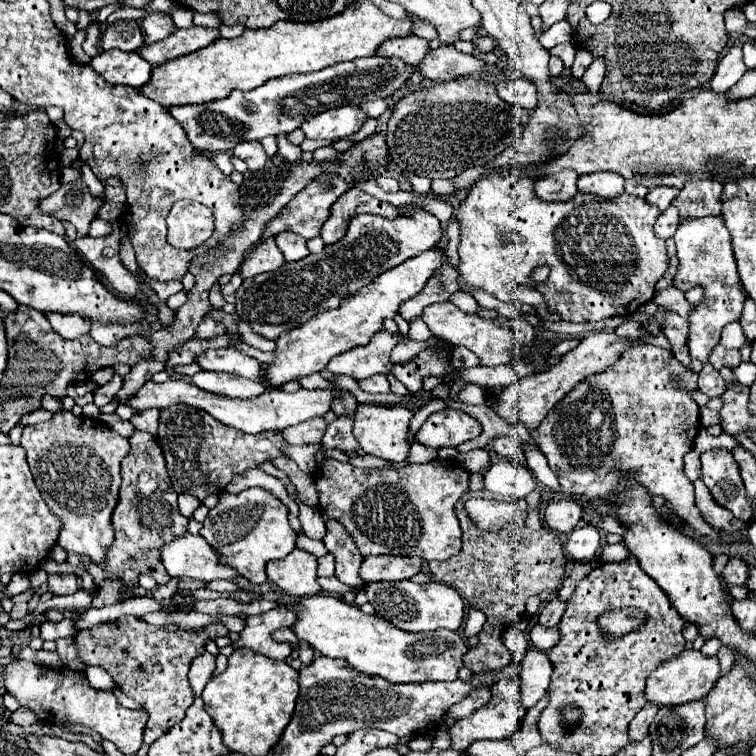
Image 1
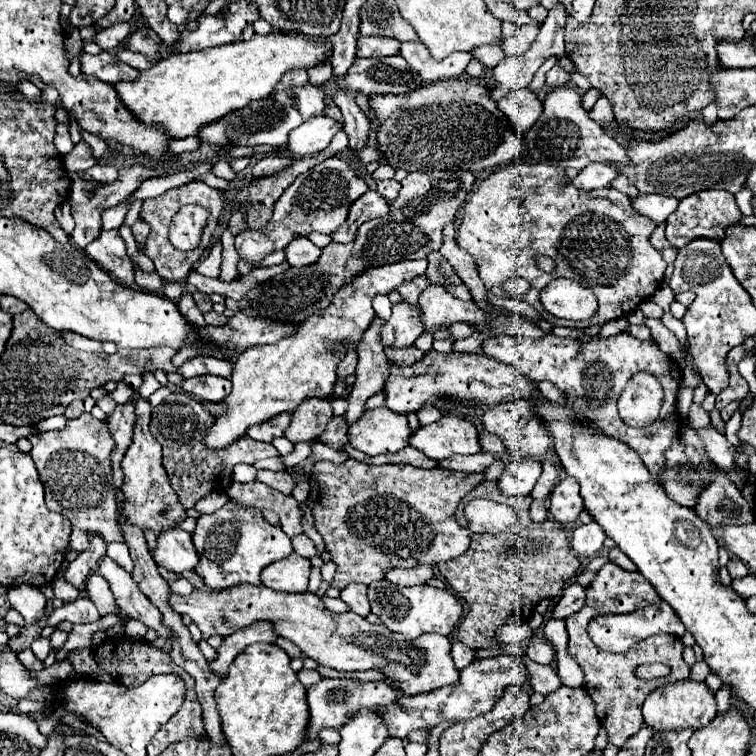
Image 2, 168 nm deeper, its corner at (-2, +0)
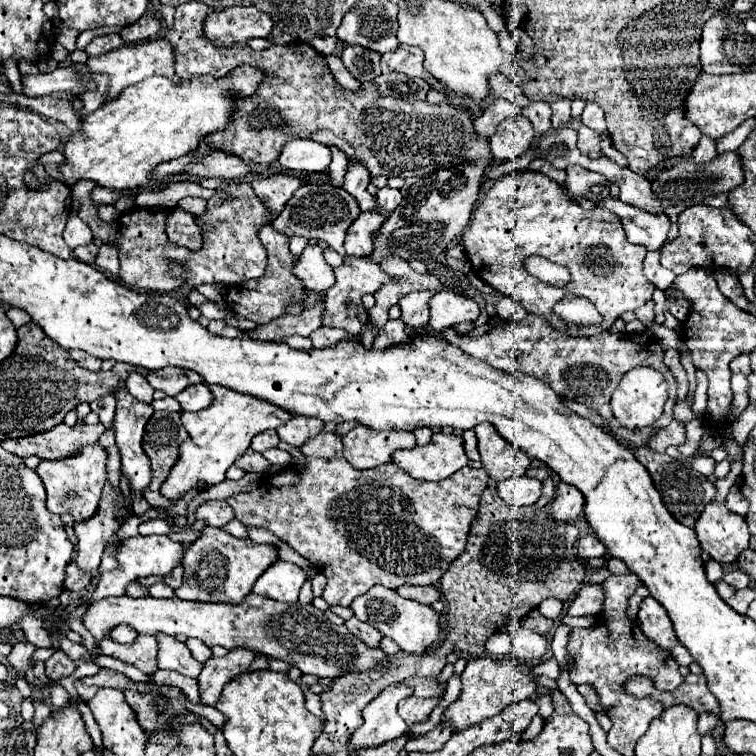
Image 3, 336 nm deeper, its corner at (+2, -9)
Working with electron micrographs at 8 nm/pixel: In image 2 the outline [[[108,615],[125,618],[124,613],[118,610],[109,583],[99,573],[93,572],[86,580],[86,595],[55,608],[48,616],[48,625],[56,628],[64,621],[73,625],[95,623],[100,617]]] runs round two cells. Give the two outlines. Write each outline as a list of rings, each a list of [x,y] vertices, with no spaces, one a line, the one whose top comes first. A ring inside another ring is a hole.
[[[93,572],[86,580],[86,596],[89,596],[97,606],[100,617],[116,615],[125,618],[124,613],[118,610],[117,602],[110,585],[99,573]]]
[[[78,596],[74,601],[65,602],[48,616],[48,625],[56,628],[59,623],[68,621],[73,625],[95,623],[100,618],[97,606],[89,596]]]

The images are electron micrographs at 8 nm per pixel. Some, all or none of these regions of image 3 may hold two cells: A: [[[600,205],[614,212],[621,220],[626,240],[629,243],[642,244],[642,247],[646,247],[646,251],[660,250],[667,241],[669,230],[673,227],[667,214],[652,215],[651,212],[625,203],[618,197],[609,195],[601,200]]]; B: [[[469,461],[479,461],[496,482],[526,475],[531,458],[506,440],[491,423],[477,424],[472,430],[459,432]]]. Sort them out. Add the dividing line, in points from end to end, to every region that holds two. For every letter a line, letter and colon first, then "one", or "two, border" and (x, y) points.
A: one
B: two, border (472, 428), (476, 437), (477, 451), (480, 459)

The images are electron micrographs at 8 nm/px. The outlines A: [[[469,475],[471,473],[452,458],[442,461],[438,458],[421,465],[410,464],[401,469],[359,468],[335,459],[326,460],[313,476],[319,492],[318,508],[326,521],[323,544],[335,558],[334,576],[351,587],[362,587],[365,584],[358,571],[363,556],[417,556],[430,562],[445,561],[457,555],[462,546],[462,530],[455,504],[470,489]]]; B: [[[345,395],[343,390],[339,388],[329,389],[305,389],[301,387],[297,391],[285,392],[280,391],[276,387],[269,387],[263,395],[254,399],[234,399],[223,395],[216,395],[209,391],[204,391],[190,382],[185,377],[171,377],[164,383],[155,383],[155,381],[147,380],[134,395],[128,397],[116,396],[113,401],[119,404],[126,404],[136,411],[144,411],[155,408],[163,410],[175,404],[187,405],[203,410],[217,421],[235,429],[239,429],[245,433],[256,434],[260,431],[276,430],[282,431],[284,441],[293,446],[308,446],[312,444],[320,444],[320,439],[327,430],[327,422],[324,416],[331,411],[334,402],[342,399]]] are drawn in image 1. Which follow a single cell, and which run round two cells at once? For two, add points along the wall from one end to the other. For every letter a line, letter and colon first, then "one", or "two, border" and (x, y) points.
A: two, border (326, 522), (330, 518), (335, 518), (349, 533), (362, 556)
B: two, border (322, 417), (308, 418), (281, 430)

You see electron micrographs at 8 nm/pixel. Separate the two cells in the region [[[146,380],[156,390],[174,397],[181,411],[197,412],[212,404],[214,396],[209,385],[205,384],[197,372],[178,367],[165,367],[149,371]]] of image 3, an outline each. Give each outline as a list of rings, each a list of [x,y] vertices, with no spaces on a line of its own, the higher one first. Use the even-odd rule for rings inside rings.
[[[165,367],[159,370],[149,371],[146,380],[156,390],[162,390],[166,396],[175,397],[183,392],[187,386],[204,383],[197,372],[178,367]]]
[[[199,383],[187,386],[183,392],[180,392],[174,398],[181,406],[181,411],[197,412],[198,410],[208,408],[208,406],[212,404],[214,396],[209,385]]]

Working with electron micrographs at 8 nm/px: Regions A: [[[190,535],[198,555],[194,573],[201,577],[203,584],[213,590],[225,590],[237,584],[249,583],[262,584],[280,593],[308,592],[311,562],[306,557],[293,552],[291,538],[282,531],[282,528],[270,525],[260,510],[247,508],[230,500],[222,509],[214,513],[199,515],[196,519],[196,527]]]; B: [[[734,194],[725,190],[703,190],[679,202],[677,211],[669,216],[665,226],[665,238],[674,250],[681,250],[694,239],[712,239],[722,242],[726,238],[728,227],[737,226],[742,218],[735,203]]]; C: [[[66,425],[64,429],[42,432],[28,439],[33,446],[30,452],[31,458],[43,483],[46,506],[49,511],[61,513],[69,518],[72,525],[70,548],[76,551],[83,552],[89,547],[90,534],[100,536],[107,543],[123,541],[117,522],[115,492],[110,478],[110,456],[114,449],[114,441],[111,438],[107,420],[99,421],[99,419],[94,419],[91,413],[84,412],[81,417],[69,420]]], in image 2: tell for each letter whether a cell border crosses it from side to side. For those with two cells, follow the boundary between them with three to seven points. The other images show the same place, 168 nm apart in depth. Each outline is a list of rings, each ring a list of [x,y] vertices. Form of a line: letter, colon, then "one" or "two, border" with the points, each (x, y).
A: two, border (292, 552), (285, 558), (269, 564), (259, 575), (261, 583)
B: one
C: one

